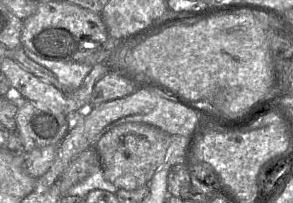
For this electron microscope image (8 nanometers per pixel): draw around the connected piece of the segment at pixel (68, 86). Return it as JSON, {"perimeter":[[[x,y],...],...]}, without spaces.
{"perimeter":[[[25,50],[25,54],[35,63],[51,71],[57,77],[60,84],[60,90],[64,93],[72,93],[78,89],[93,67],[93,65],[88,63],[45,59],[29,50]]]}

